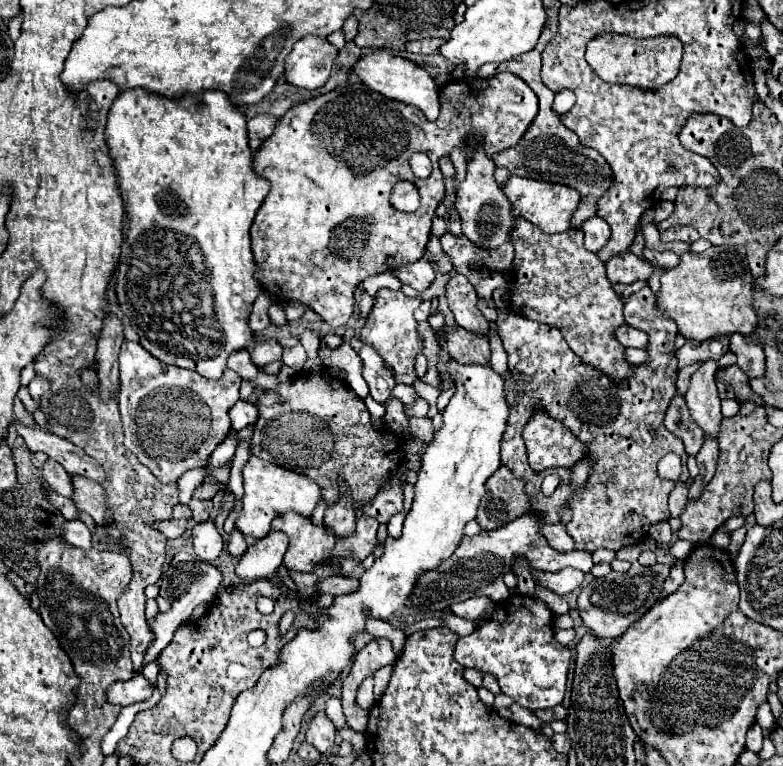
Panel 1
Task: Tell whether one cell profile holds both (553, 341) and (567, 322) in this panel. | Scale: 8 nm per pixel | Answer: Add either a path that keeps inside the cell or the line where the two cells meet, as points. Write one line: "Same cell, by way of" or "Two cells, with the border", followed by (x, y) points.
Two cells, with the border (510, 308), (519, 316), (524, 316), (535, 322), (557, 328), (565, 337), (565, 342), (585, 364), (598, 368), (612, 379), (624, 380)

